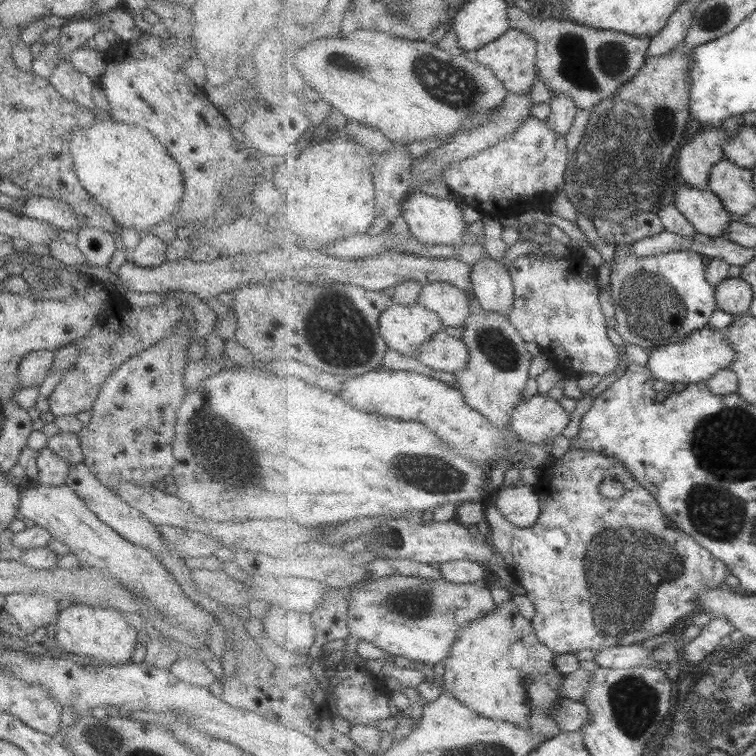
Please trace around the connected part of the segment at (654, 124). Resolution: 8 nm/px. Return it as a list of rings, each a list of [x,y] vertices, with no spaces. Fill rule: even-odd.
[[[693,50],[689,53],[671,51],[658,57],[646,57],[637,76],[619,88],[611,99],[595,106],[590,124],[579,148],[573,153],[563,186],[569,202],[576,210],[594,220],[595,217],[622,221],[637,211],[658,213],[663,208],[663,192],[671,184],[671,158],[679,144],[685,142],[685,130],[691,120],[690,101]]]

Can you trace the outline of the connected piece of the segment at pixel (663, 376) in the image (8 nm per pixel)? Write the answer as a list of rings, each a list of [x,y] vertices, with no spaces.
[[[709,326],[698,331],[690,332],[681,342],[662,346],[649,351],[648,367],[656,379],[675,384],[682,382],[686,385],[708,381],[717,372],[730,366],[735,360],[733,344],[727,340],[722,329]]]

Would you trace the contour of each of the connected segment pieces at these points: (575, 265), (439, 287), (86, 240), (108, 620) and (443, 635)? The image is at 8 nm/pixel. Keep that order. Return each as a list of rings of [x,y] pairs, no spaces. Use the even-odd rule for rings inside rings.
[[[573,250],[568,256],[555,257],[548,254],[550,261],[543,261],[531,253],[517,257],[509,264],[509,271],[514,280],[514,310],[508,316],[510,321],[522,333],[527,342],[536,342],[546,356],[551,354],[551,362],[556,366],[571,368],[577,372],[590,372],[599,376],[607,376],[619,366],[617,346],[607,336],[607,318],[601,310],[599,302],[599,286],[595,267],[585,261],[583,254]]]
[[[445,281],[427,283],[420,294],[419,302],[439,313],[444,326],[463,327],[471,314],[468,294],[461,288]]]
[[[81,226],[75,229],[77,250],[85,256],[86,264],[94,269],[107,266],[115,252],[115,240],[111,233],[98,228]]]
[[[70,605],[57,613],[54,622],[57,646],[65,652],[95,658],[103,664],[130,662],[130,656],[137,644],[136,630],[127,623],[126,616],[118,610],[91,605]]]
[[[395,574],[369,579],[369,582],[365,579],[351,590],[348,609],[350,634],[391,655],[431,665],[443,663],[458,639],[460,628],[496,609],[491,590],[485,584],[485,580],[455,584],[445,577],[433,581]]]

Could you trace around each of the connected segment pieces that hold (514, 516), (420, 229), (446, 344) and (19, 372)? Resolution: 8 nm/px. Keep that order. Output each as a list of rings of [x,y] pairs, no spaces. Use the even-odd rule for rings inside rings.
[[[517,484],[500,488],[491,496],[491,504],[520,531],[531,529],[541,517],[541,497],[533,485]]]
[[[413,190],[402,202],[402,216],[408,225],[409,232],[421,244],[457,247],[461,241],[462,234],[467,230],[468,223],[463,221],[462,207],[458,204],[455,196],[447,195],[441,197],[430,196],[420,190]]]
[[[444,330],[437,331],[429,342],[423,343],[418,358],[433,370],[457,374],[470,362],[470,349],[463,339],[454,338]]]
[[[39,349],[28,352],[16,366],[16,382],[20,388],[39,386],[51,368],[55,350]]]

